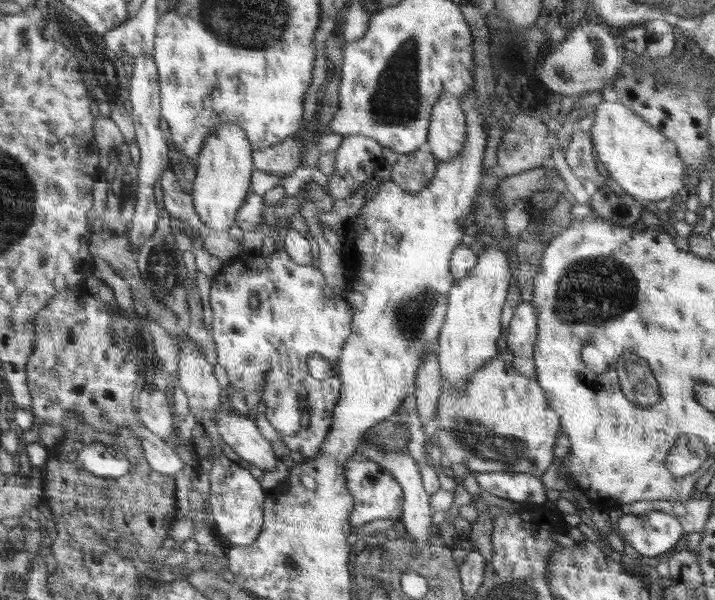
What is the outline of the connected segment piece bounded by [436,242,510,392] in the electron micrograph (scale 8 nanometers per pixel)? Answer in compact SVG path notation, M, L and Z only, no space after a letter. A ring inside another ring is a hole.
M494 242L492 246L485 246L469 276L456 282L449 294L448 318L437 340L436 358L443 379L456 392L463 392L469 378L496 357L496 340L502 332L500 316L508 294L508 282L508 258L500 242Z

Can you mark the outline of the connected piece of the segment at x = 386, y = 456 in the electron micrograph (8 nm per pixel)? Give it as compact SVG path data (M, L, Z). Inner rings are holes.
M366 434L363 435L363 440L359 442L359 446L357 446L357 450L355 450L356 456L377 462L393 475L396 482L400 484L403 490L404 502L400 520L404 523L405 532L409 534L413 540L417 541L417 546L419 546L419 548L429 546L429 536L437 529L432 523L435 508L431 502L430 494L424 491L418 463L414 461L414 458L406 449L399 452L380 453L372 443L368 444L368 441L366 441L367 439Z

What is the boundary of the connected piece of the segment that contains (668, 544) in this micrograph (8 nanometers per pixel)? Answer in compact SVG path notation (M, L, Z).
M652 511L652 513L646 513L640 517L632 515L627 516L623 514L619 518L619 530L625 534L630 546L632 546L640 555L649 557L658 557L658 554L668 552L668 550L670 550L670 548L672 548L672 546L674 546L674 544L676 544L680 538L683 538L682 534L684 534L685 531L685 529L682 528L681 521L679 521L676 516L668 516L668 514L654 514L654 512L662 511Z

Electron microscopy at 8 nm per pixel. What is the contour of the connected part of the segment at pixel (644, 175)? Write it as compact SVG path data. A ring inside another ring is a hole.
M602 101L589 133L593 150L610 176L634 198L644 202L673 197L684 186L684 164L674 142L620 101Z

